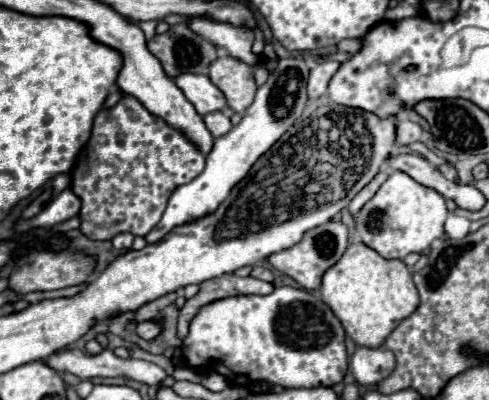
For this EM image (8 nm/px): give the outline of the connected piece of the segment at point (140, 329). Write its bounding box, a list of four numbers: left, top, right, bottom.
[137,322,161,340]

